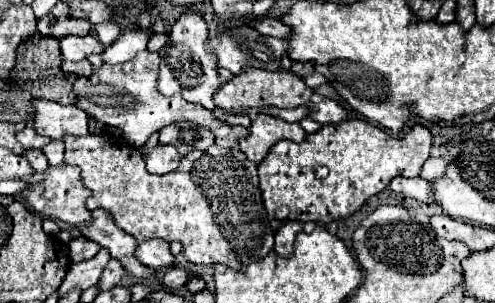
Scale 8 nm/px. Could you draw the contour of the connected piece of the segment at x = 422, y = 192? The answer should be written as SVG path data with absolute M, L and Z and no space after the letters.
M397 176L391 180L389 188L397 194L403 194L407 198L413 198L417 202L425 202L425 204L431 204L435 202L433 194L431 194L431 184L423 178L403 178L403 176Z

